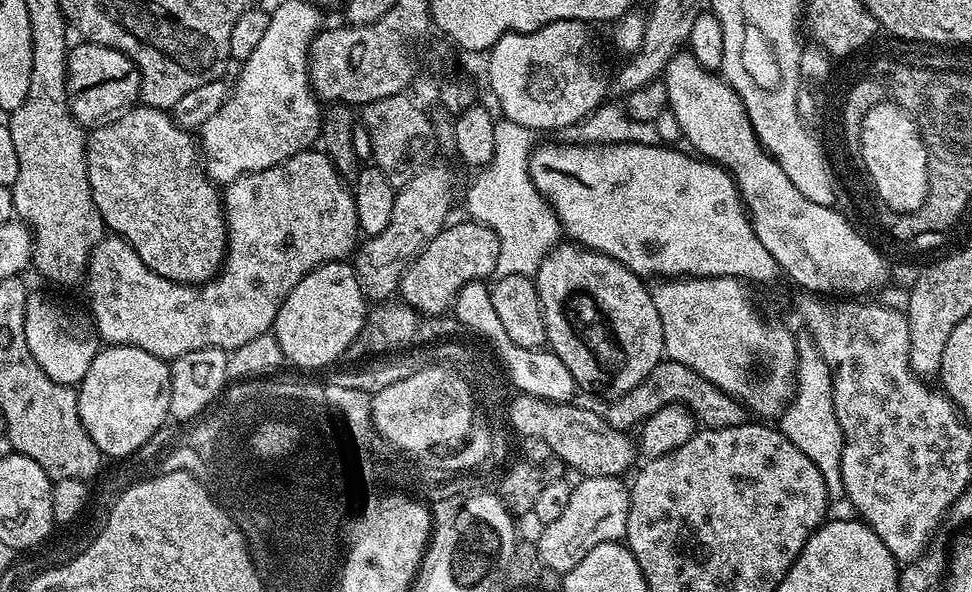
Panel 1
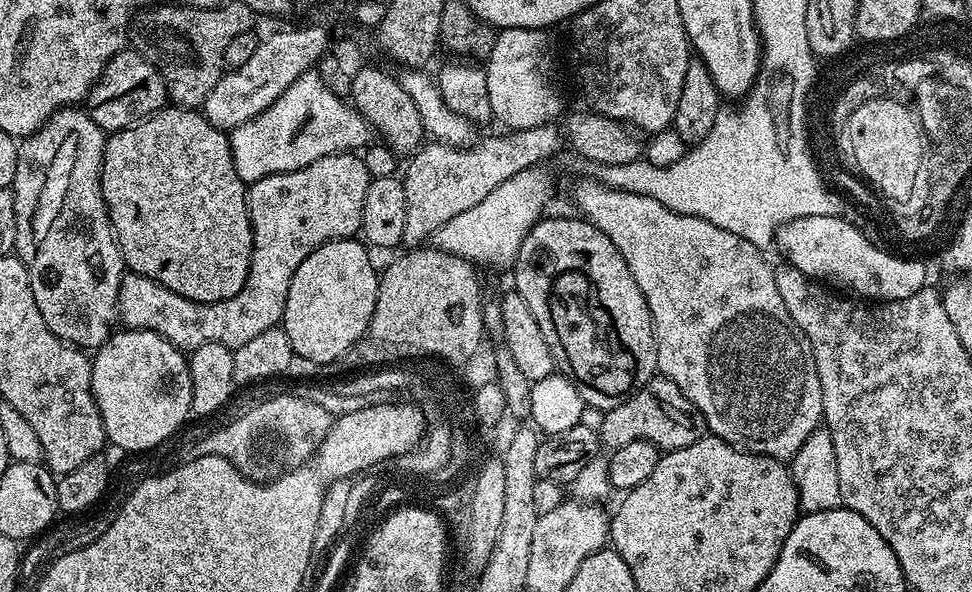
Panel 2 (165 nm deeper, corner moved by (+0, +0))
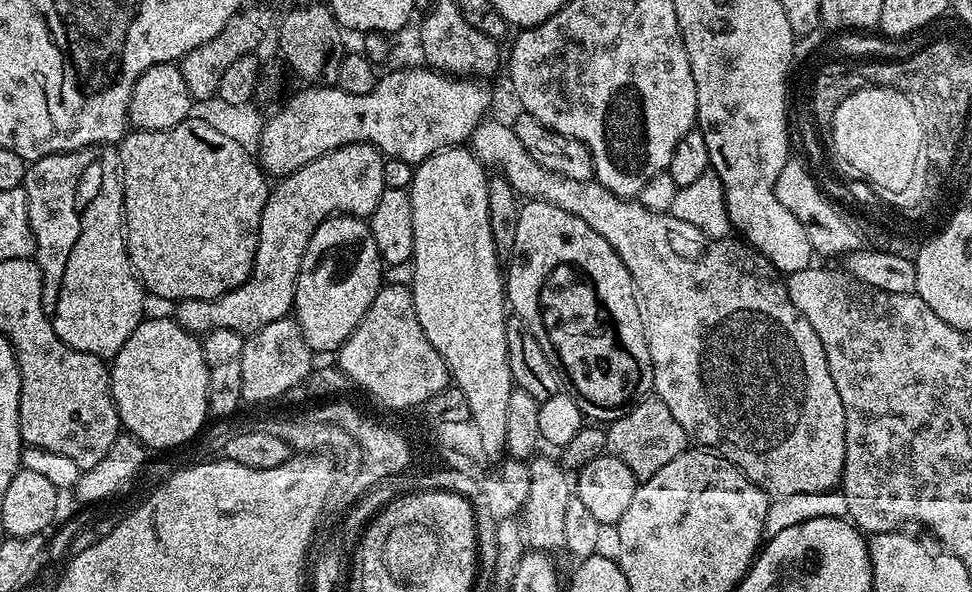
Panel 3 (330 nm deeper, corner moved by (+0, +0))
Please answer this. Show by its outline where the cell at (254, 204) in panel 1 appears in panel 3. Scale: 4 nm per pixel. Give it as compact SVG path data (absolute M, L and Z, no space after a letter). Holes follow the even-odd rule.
M351 144L342 146L338 150L330 150L330 154L322 154L322 158L314 158L314 162L277 179L274 187L269 191L268 201L262 210L260 241L256 247L252 273L248 275L247 282L213 300L179 301L175 305L176 323L193 334L214 330L234 330L241 334L251 334L262 330L262 326L270 326L270 322L285 319L293 311L292 299L296 289L296 279L309 238L312 237L317 226L330 216L343 214L361 218L371 217L374 206L378 206L378 198L382 198L385 189L382 178L385 159L385 156L372 144Z

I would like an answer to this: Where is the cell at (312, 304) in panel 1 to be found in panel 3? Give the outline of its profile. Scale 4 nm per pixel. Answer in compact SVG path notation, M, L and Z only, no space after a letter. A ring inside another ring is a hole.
M337 214L322 221L308 240L292 299L294 319L302 330L302 338L306 338L306 346L316 354L335 353L339 350L346 338L350 338L358 322L362 322L366 310L370 310L370 302L374 302L381 286L382 261L378 246L374 246L372 232L368 229L368 220L359 216Z

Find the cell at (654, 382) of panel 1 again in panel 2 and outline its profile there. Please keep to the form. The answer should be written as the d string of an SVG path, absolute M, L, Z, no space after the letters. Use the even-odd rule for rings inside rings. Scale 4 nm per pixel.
M659 374L647 380L633 396L626 398L626 402L607 409L601 416L604 417L601 418L600 424L598 423L598 439L601 445L608 450L621 448L635 440L645 440L664 452L673 452L698 442L706 434L702 414L692 405L690 398L686 398L686 394L682 394L682 390L674 386L674 382L670 382L665 376Z

